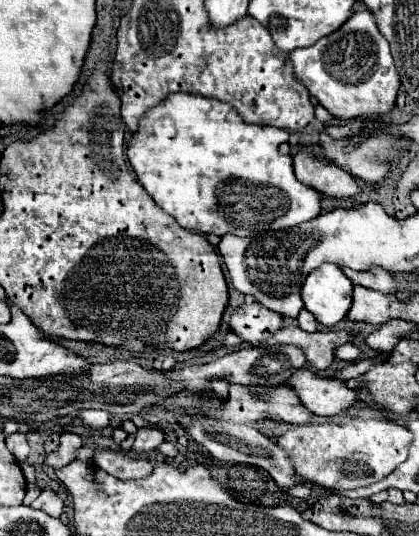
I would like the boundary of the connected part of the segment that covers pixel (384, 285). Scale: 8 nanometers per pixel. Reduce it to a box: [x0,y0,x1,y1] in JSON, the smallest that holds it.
[344,267,398,295]

